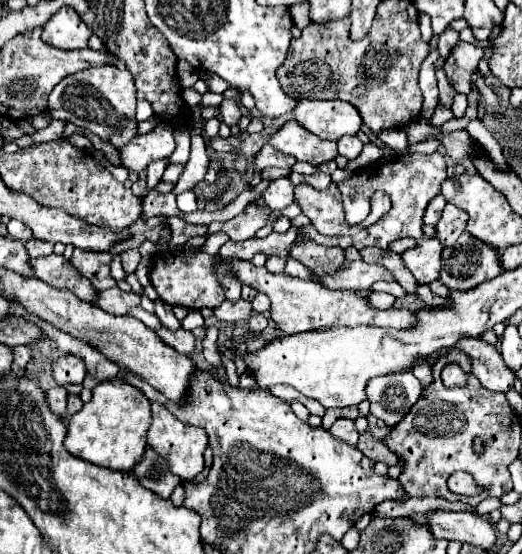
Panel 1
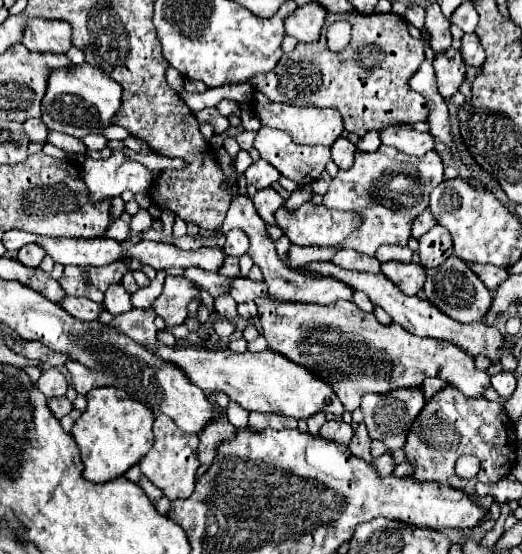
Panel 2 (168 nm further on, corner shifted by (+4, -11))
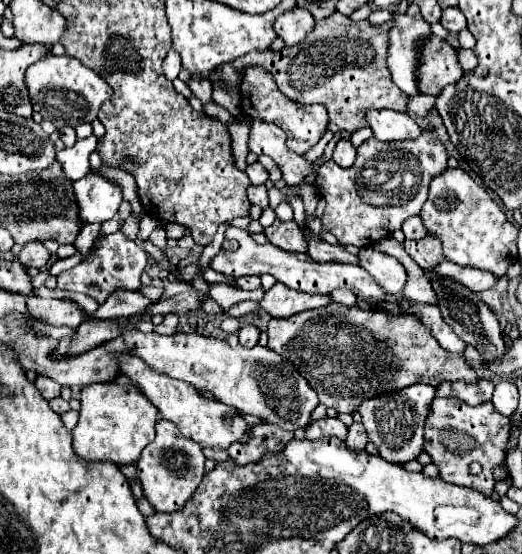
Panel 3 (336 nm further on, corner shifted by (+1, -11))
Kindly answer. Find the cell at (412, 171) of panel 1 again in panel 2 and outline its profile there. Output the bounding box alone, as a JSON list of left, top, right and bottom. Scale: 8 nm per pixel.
[288,145,444,267]

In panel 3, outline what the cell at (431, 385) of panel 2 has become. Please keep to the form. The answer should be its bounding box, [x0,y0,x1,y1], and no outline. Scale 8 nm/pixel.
[437,379,495,405]

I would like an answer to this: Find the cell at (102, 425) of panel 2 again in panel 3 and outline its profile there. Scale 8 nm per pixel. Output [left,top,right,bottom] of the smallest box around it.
[73,383,157,465]

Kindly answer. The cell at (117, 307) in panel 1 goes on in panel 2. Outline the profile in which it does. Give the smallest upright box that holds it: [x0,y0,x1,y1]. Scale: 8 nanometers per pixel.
[58,297,104,321]

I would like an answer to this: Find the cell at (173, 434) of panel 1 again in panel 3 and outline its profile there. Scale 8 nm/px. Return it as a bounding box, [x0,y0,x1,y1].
[137,419,205,513]

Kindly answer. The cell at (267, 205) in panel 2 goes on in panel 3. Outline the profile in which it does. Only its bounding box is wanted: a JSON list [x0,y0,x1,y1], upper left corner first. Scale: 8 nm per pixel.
[247,185,269,207]

